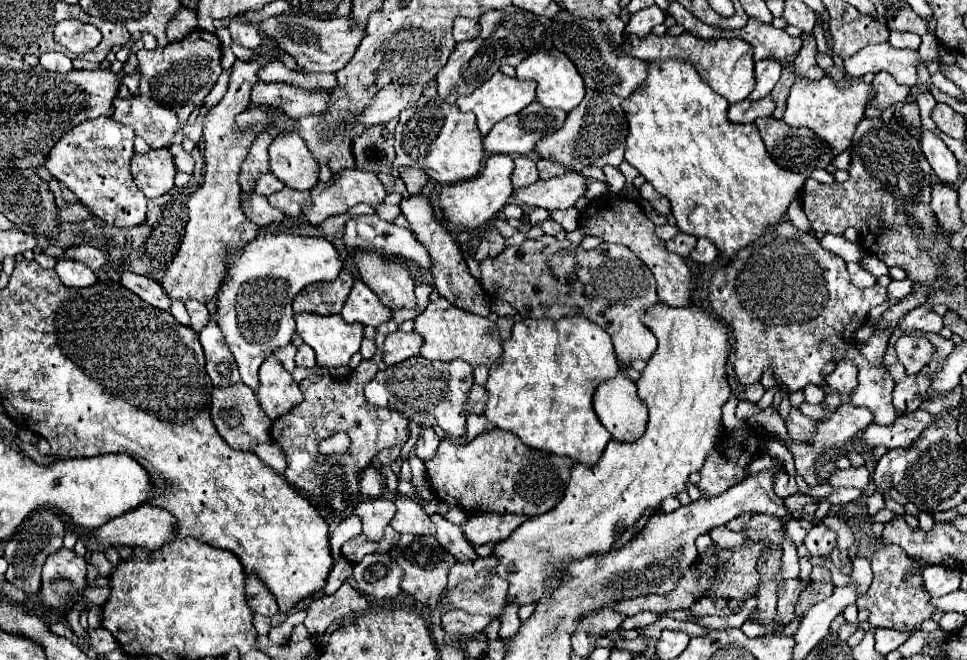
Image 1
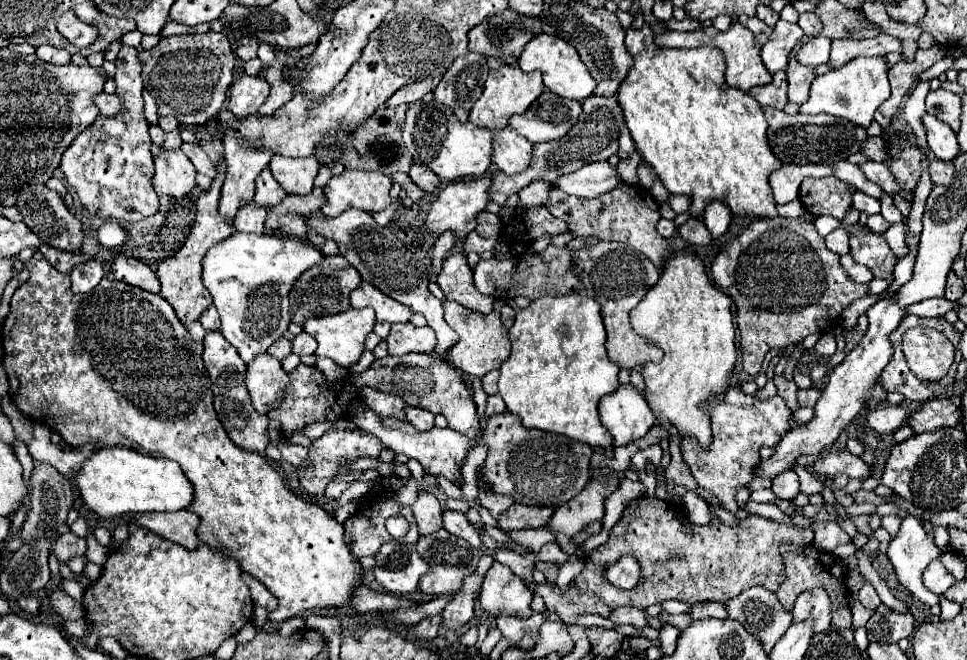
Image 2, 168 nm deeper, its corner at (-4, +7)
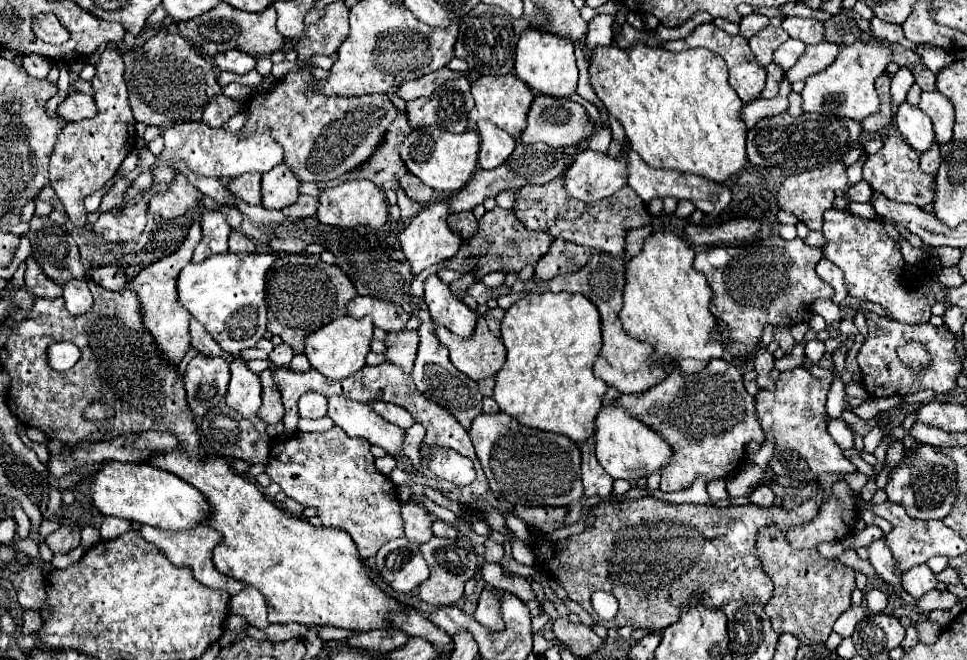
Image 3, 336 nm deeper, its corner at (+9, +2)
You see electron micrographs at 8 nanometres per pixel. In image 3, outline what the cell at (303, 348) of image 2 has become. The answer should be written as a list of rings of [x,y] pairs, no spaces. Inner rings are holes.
[[[285,343],[277,345],[277,347],[269,353],[269,361],[271,361],[273,365],[279,365],[279,367],[287,367],[291,359],[293,359],[293,351],[291,351],[289,345],[285,345]]]

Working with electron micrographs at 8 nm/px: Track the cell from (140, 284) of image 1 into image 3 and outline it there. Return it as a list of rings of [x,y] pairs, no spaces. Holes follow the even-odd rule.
[[[111,265],[93,267],[93,269],[91,269],[91,279],[93,279],[97,285],[101,285],[101,287],[105,287],[105,289],[109,289],[109,291],[117,291],[117,289],[127,287],[127,277],[125,277],[125,273],[123,273],[121,269],[117,269],[117,267],[111,267]]]

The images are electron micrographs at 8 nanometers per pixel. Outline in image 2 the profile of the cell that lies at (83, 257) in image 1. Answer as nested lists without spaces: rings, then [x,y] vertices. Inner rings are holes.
[[[42,244],[38,250],[42,252],[42,256],[50,264],[54,264],[60,272],[66,272],[66,274],[70,272],[70,268],[74,264],[80,264],[80,262],[86,262],[86,260],[94,258],[92,254],[84,254],[84,252],[64,252],[64,250],[56,250],[56,248],[48,246],[48,244]]]

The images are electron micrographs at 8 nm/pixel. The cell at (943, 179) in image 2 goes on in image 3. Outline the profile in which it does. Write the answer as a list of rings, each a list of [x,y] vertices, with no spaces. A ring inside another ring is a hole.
[[[933,143],[931,149],[921,153],[921,171],[929,173],[929,175],[935,175],[939,163],[941,163],[941,159],[939,159],[939,145]]]

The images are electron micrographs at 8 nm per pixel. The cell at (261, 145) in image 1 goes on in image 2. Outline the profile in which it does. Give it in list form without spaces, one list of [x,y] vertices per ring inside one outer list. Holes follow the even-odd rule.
[[[246,200],[238,208],[234,216],[234,228],[240,232],[264,232],[264,220],[266,220],[266,206],[258,204],[256,200]]]

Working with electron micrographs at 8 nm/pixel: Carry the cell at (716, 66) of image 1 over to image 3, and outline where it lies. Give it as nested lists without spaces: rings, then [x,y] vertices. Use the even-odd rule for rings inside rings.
[[[703,23],[689,37],[677,39],[677,41],[667,41],[667,43],[663,43],[663,47],[667,51],[683,51],[683,49],[691,49],[691,47],[707,47],[707,49],[719,53],[725,59],[727,67],[729,67],[729,83],[737,91],[737,95],[739,95],[739,99],[743,103],[749,103],[749,101],[757,99],[761,95],[761,91],[765,89],[765,67],[761,67],[757,63],[757,59],[753,57],[753,51],[751,51],[747,39],[741,37],[741,35],[729,35],[723,29],[715,27],[713,23]]]

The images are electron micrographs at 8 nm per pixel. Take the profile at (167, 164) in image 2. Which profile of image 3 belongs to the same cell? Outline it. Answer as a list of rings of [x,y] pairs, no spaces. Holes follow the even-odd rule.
[[[185,175],[177,177],[173,185],[169,185],[169,193],[161,197],[153,197],[149,203],[149,211],[165,217],[165,219],[177,219],[183,217],[189,209],[195,209],[201,201],[201,193],[187,181]]]

